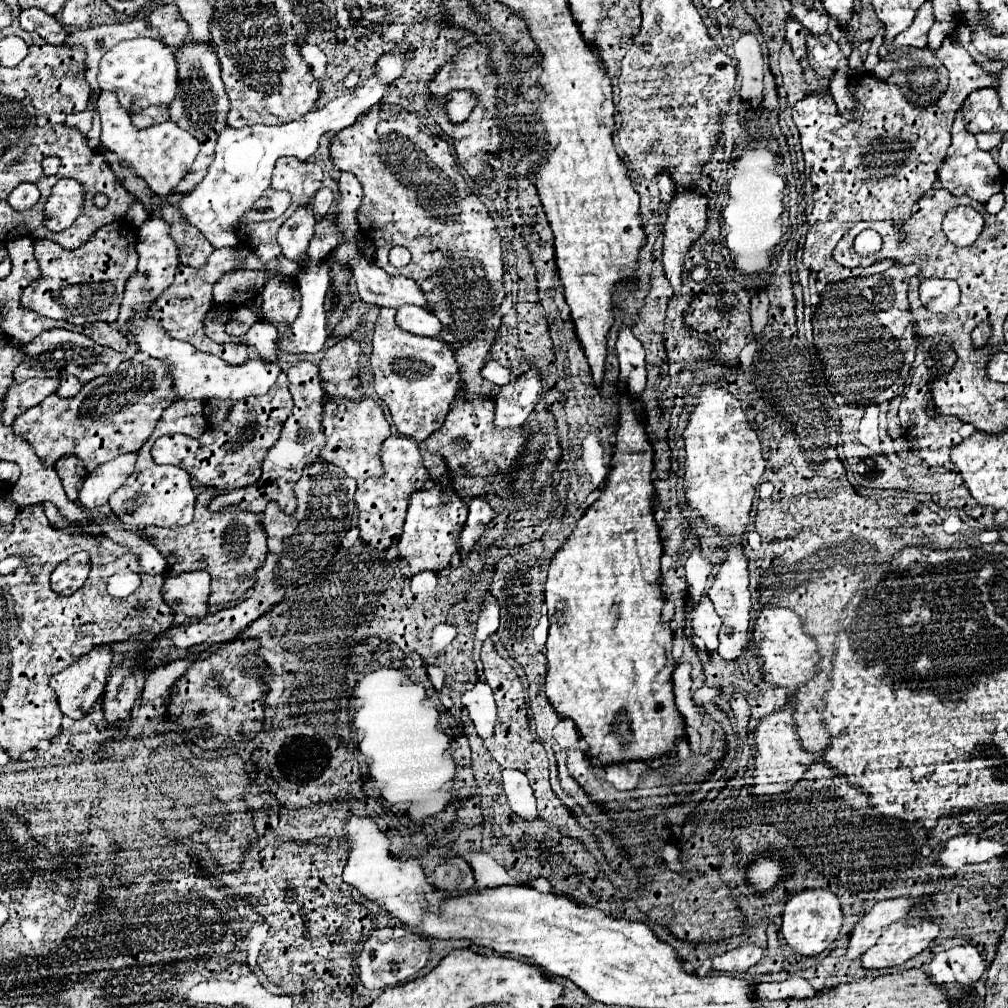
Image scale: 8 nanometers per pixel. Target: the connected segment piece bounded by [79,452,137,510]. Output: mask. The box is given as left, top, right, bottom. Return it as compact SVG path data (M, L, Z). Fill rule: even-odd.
M127 452L127 454L121 454L121 456L113 458L111 462L101 464L97 470L93 470L85 478L83 488L79 492L79 502L87 510L103 506L109 500L109 496L117 488L121 488L125 484L125 480L133 474L135 462L137 462L137 454Z

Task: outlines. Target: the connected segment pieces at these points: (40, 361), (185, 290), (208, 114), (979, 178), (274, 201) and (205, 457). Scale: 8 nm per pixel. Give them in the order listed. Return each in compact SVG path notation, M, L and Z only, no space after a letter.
M125 324L123 334L129 340L129 346L123 352L117 352L117 350L113 350L109 346L99 346L95 340L91 340L91 338L87 338L83 334L69 332L69 330L63 330L63 328L51 328L47 332L41 332L33 342L29 342L25 346L9 340L11 346L21 348L27 354L25 362L21 362L21 366L17 366L13 376L15 376L15 380L21 382L21 380L27 380L27 378L63 378L63 376L73 374L85 384L85 382L89 382L89 380L93 380L97 376L113 374L121 362L133 358L139 352L139 346L135 342L133 332L129 330L129 324Z
M215 248L213 254L207 258L205 266L201 268L191 268L191 266L185 266L185 264L179 264L177 266L177 272L175 272L175 280L173 280L173 286L165 288L161 292L161 296L157 298L157 302L151 306L149 314L151 318L161 326L165 328L165 332L173 338L179 338L179 340L185 340L189 344L193 344L195 348L203 350L203 352L213 352L217 354L219 358L223 356L229 364L243 364L245 360L249 360L249 348L245 344L219 344L215 340L211 340L209 336L205 336L203 332L203 316L209 312L209 308L213 306L213 284L221 278L221 274L237 268L237 266L245 266L245 268L257 268L257 270L263 270L267 268L265 264L261 264L261 260L251 252L251 250L243 250L241 256L235 256L233 248Z
M185 40L185 46L175 54L179 64L179 90L177 98L169 104L171 120L175 120L181 128L187 128L195 138L201 142L201 154L195 158L195 164L185 174L185 178L173 188L177 194L189 194L207 174L209 164L213 162L213 144L215 136L221 128L227 126L227 112L229 112L229 98L223 90L219 60L209 46L197 46L197 42Z
M957 110L955 112L955 122L953 122L953 140L951 146L947 150L947 158L945 162L939 166L939 180L943 184L945 190L949 190L953 196L969 196L981 204L985 204L995 192L1001 192L1005 178L1003 178L1003 170L999 168L999 164L993 160L993 156L985 150L981 150L975 142L975 136L971 132L965 130L963 126L963 112Z
M267 188L267 192L253 204L253 210L249 210L247 216L243 216L243 218L233 226L233 232L237 232L237 228L239 228L243 222L249 222L249 220L255 220L255 222L273 220L273 218L281 216L281 214L287 210L289 204L291 204L289 192Z
M281 372L269 388L267 394L257 398L237 400L231 408L223 424L215 428L207 428L201 438L189 438L185 434L161 436L151 454L157 464L173 464L187 470L201 486L211 486L217 490L233 490L243 488L261 476L261 462L267 450L277 442L281 426L293 408L293 400L287 388L287 374Z

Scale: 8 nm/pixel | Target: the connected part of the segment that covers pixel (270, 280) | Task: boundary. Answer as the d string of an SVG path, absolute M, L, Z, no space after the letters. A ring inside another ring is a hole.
M263 270L263 274L265 286L261 292L261 310L265 320L279 326L291 326L301 312L301 292L297 288L297 280L271 270Z

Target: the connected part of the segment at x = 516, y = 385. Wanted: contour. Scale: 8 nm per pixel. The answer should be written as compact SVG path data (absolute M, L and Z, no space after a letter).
M535 368L525 372L523 376L515 378L509 386L503 386L501 392L495 398L495 426L497 428L519 428L527 422L529 414L533 412L535 404L539 402L541 396L541 380Z

